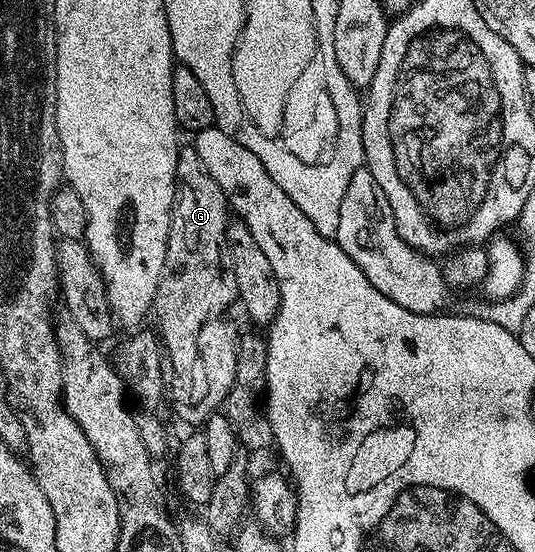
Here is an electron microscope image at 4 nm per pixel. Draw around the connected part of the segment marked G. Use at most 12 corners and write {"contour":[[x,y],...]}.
{"contour":[[178,149],[153,318],[168,399],[190,425],[225,404],[239,336],[228,204]]}

